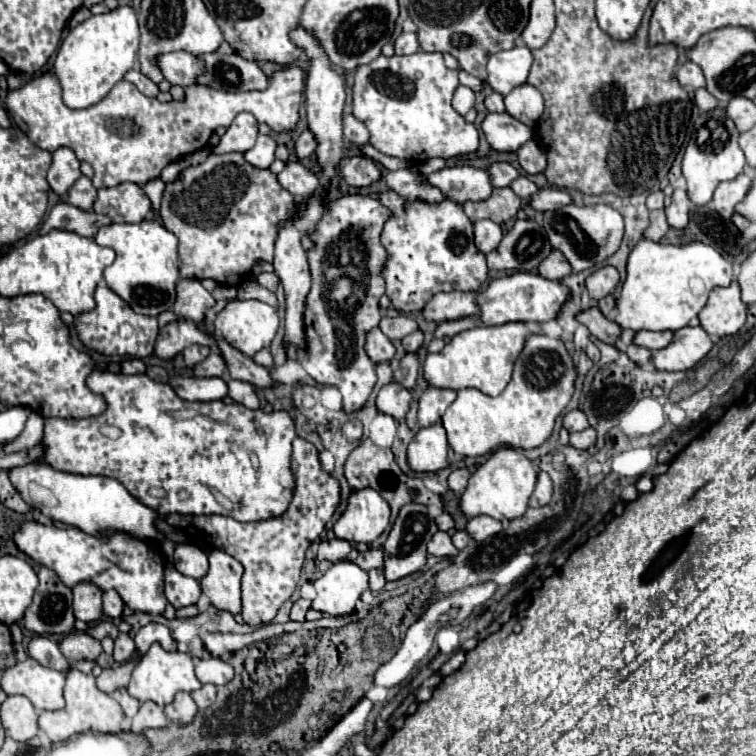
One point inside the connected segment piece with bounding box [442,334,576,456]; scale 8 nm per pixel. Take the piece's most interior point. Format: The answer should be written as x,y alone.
523,416

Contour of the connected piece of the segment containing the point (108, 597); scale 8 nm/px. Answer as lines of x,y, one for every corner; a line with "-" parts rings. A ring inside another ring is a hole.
108,590
104,592
104,614
110,618
120,618
122,616
122,608
124,602
120,598
120,594
116,590

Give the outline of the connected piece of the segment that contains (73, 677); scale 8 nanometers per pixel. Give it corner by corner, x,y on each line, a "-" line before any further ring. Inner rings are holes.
70,668
68,678
66,678
66,686
64,686
64,698
66,698
66,706
62,710
40,712
40,718
38,718
40,730
52,742
64,742
70,736
80,734
80,732
88,732
88,730
102,732
102,734
120,734
122,732
122,728
120,728
120,724
124,720
122,708
118,706
118,702
112,696
108,696
96,688
92,674
82,674
78,668

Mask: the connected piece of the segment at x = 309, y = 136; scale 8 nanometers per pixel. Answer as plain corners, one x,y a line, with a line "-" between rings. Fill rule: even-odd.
304,130
298,136
298,142
296,142
296,154
298,154
298,158
312,156
316,152
316,146
318,146
318,140
314,138
314,134
310,130

